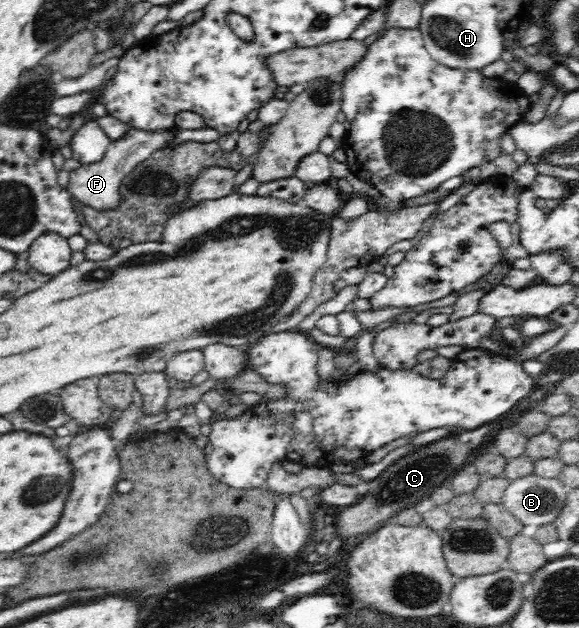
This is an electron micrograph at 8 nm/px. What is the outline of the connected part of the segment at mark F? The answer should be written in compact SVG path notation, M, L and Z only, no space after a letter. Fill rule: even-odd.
M176 124L153 131L129 126L124 136L109 144L102 160L82 165L80 168L70 171L67 190L84 205L95 209L114 208L120 200L119 190L123 178L128 176L137 164L140 164L143 160L148 160L153 152L166 148L170 142L174 142L178 129L180 128L177 128Z

